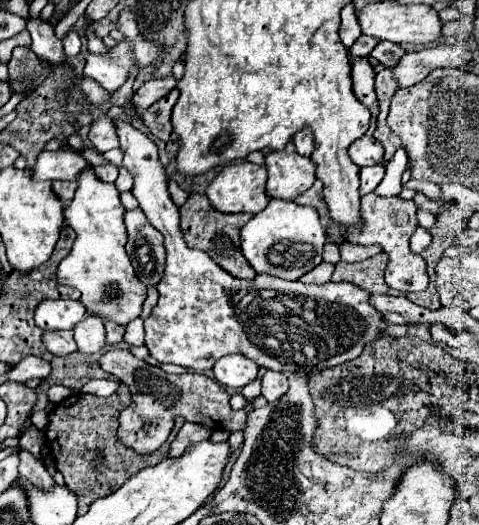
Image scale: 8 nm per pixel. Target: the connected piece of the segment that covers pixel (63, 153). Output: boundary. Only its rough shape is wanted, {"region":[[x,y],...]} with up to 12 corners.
{"region":[[72,150],[42,152],[34,180],[76,180],[90,164]]}

